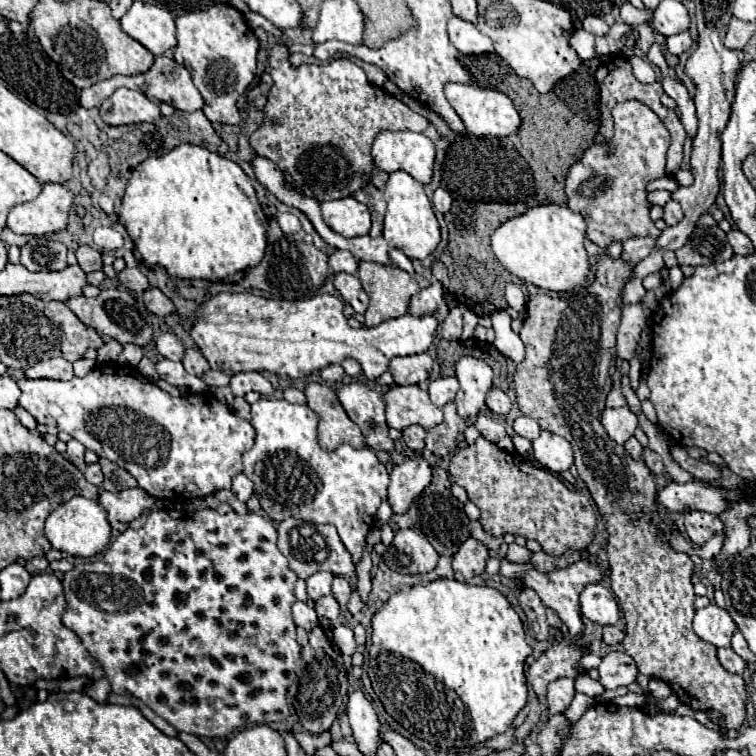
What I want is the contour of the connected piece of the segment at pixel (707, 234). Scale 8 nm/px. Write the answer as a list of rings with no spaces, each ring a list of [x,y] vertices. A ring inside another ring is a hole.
[[[696,226],[686,246],[676,250],[680,266],[706,266],[714,262],[724,262],[734,256],[732,246],[728,244],[726,232],[718,226]]]

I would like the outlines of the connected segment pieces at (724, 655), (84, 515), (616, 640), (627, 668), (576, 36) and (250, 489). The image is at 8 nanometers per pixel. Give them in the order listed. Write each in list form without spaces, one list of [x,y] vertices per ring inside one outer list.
[[[720,648],[720,650],[718,650],[718,660],[720,660],[720,664],[722,664],[728,672],[732,672],[732,674],[742,674],[744,668],[748,666],[746,660],[742,660],[732,648]]]
[[[74,496],[72,500],[60,504],[46,520],[46,538],[50,540],[52,548],[72,554],[72,556],[82,556],[82,558],[92,558],[100,554],[106,544],[110,542],[110,524],[106,518],[104,508],[100,508],[98,502]]]
[[[604,626],[604,636],[602,636],[602,640],[604,640],[606,644],[610,644],[610,646],[616,646],[616,644],[620,644],[620,642],[624,640],[624,634],[622,634],[616,626]]]
[[[608,652],[598,666],[600,684],[606,690],[616,690],[620,686],[628,686],[636,680],[636,664],[626,652]]]
[[[574,30],[572,32],[572,50],[580,56],[580,60],[590,60],[594,58],[594,36],[584,30]]]
[[[238,474],[234,480],[232,480],[232,492],[236,494],[236,498],[240,502],[246,502],[252,494],[254,494],[254,484],[252,480],[248,480],[244,474]]]

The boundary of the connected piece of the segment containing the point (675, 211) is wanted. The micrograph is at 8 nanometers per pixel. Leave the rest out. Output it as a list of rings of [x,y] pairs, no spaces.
[[[670,200],[666,206],[664,206],[664,222],[668,226],[676,226],[682,218],[684,218],[684,212],[682,212],[682,206],[676,202],[676,200]]]

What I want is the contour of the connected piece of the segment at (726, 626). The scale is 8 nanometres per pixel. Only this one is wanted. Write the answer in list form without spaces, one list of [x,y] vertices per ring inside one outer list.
[[[710,604],[702,610],[696,610],[694,632],[702,640],[714,644],[716,648],[730,646],[730,638],[734,634],[734,628],[736,628],[736,624],[734,624],[732,616],[726,610],[718,608],[716,604]]]

